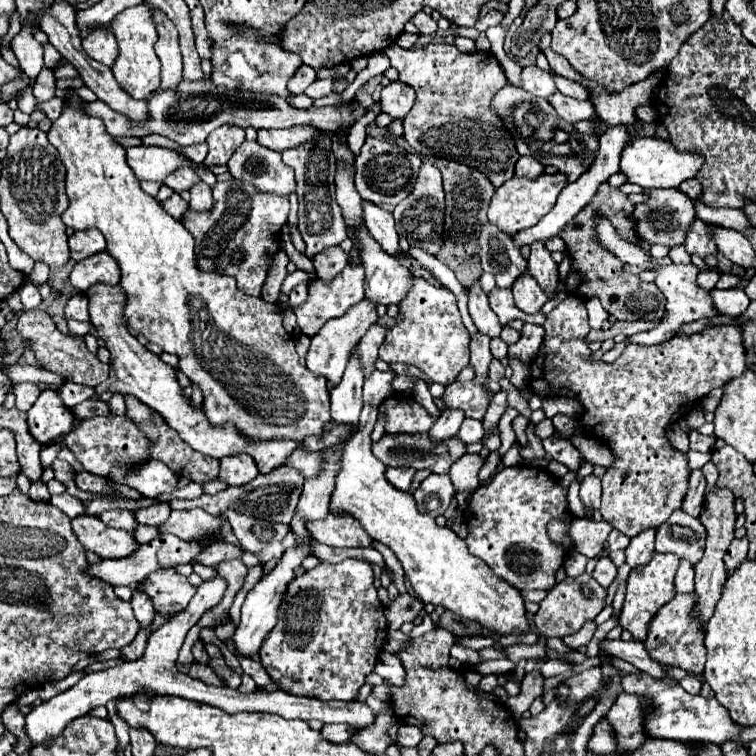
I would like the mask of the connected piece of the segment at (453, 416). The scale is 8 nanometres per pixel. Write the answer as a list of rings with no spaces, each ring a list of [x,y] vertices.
[[[445,409],[445,411],[441,413],[441,417],[435,421],[435,425],[431,427],[431,431],[429,431],[431,441],[433,441],[433,443],[441,443],[441,441],[457,435],[463,419],[465,419],[463,411],[457,411],[457,409],[449,411],[449,409]]]

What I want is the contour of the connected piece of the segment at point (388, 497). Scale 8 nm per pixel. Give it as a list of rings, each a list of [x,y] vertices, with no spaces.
[[[375,371],[373,375],[369,375],[369,379],[365,379],[359,429],[351,439],[341,445],[331,445],[323,451],[309,451],[305,447],[297,447],[287,459],[287,465],[295,467],[305,479],[313,479],[321,473],[325,465],[325,453],[337,449],[341,467],[335,475],[335,489],[331,493],[331,513],[337,517],[341,513],[353,515],[375,541],[387,545],[401,561],[413,591],[423,603],[441,605],[447,611],[459,615],[461,619],[479,623],[495,635],[531,631],[523,595],[509,583],[497,579],[497,575],[493,575],[493,571],[489,571],[485,563],[481,563],[475,555],[467,551],[465,541],[457,537],[451,529],[437,527],[435,519],[431,519],[429,515],[421,515],[415,507],[413,495],[395,489],[385,477],[387,467],[379,459],[373,459],[371,431],[377,422],[379,405],[393,391],[389,385],[391,381],[393,375],[381,371]]]

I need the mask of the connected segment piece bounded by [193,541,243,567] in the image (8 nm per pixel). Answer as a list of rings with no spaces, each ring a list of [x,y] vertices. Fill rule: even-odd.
[[[219,541],[219,543],[213,543],[211,547],[207,547],[193,563],[203,563],[203,565],[211,565],[211,567],[217,567],[221,561],[227,561],[227,559],[241,559],[243,557],[243,549],[233,545],[233,543],[225,543],[225,541]]]

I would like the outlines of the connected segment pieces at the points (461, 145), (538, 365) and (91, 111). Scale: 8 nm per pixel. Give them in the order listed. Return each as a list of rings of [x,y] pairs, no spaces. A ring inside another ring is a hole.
[[[393,43],[393,47],[389,47],[385,53],[391,61],[391,67],[399,71],[399,79],[411,85],[417,93],[415,105],[403,121],[405,141],[419,155],[453,159],[453,161],[459,161],[467,167],[481,171],[495,185],[495,189],[501,187],[505,181],[509,181],[513,177],[513,167],[519,159],[519,153],[515,149],[513,137],[503,127],[501,119],[493,117],[489,111],[489,101],[493,99],[493,95],[501,87],[507,85],[507,77],[499,61],[495,59],[495,55],[493,53],[461,53],[455,45],[427,45],[423,49],[403,49],[397,43]],[[441,127],[445,127],[445,135],[427,135],[429,131],[441,129]]]
[[[573,295],[565,297],[545,321],[545,339],[531,363],[529,387],[544,398],[550,396],[577,397],[583,405],[583,427],[589,429],[591,436],[609,445],[615,453],[615,463],[601,477],[603,481],[603,497],[601,497],[601,515],[615,529],[625,533],[627,537],[635,537],[643,529],[659,527],[665,519],[681,507],[683,495],[689,485],[687,457],[671,447],[665,437],[665,427],[683,419],[691,407],[703,399],[711,389],[723,387],[729,379],[741,375],[745,371],[745,347],[743,347],[743,331],[737,325],[713,325],[689,337],[673,337],[659,345],[633,345],[629,343],[625,351],[613,361],[603,363],[591,359],[593,353],[586,342],[591,330],[588,323],[585,303]]]
[[[203,79],[203,83],[189,83],[181,81],[173,91],[163,91],[161,95],[149,99],[149,113],[153,115],[153,123],[149,127],[133,127],[121,113],[113,111],[107,103],[95,101],[95,103],[83,103],[83,111],[91,117],[97,117],[105,123],[105,129],[111,137],[145,137],[151,133],[163,135],[181,147],[187,145],[199,145],[205,143],[207,135],[223,125],[229,127],[255,127],[259,129],[281,129],[281,127],[293,127],[293,125],[313,125],[321,131],[333,133],[339,127],[351,127],[357,119],[361,119],[367,109],[363,105],[339,105],[339,107],[311,107],[311,109],[297,109],[291,107],[285,99],[277,99],[277,95],[253,95],[249,91],[225,91],[225,87],[213,87],[209,79]]]

